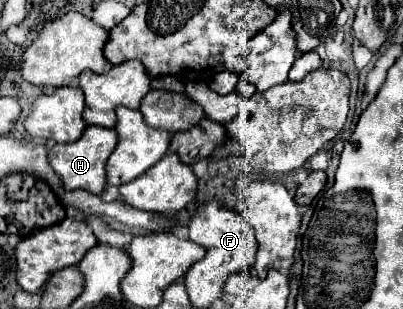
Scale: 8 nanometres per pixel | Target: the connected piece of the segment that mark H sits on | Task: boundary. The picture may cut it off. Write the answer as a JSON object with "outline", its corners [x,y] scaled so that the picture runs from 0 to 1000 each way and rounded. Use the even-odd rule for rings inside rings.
{"outline":[[[216,411],[201,437],[196,456],[186,463],[141,463],[122,489],[122,528],[132,553],[151,573],[156,605],[181,618],[181,612],[211,612],[221,625],[251,625],[266,599],[261,573],[261,528],[270,502],[280,495],[290,469],[290,430],[285,417],[261,417],[261,411]]]}

